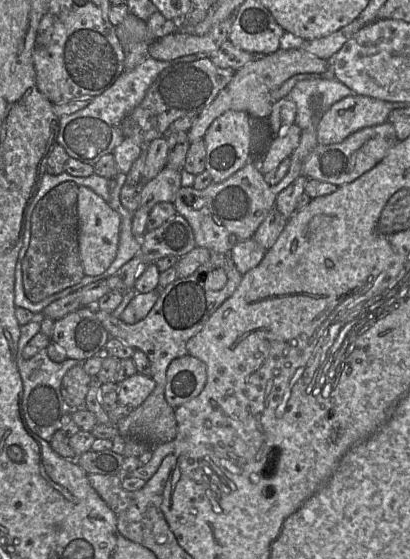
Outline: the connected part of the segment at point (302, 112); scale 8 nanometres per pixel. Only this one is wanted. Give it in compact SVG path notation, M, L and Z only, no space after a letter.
M307 79L298 82L287 97L296 104L295 123L304 130L334 103L354 93L337 79Z

